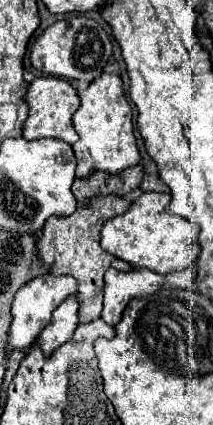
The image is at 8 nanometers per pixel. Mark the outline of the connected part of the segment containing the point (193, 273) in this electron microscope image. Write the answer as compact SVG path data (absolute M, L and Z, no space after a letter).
M189 266L187 270L173 272L167 276L161 276L157 272L151 272L149 268L135 268L131 272L119 272L115 268L107 270L105 274L105 306L101 312L101 318L115 326L121 320L121 314L129 300L137 296L149 296L157 292L163 286L171 288L189 288L191 282L197 278L197 266Z

